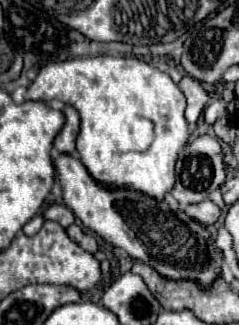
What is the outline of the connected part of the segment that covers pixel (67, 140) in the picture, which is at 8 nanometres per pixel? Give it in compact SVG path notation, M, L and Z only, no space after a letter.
M65 107L65 127L61 129L61 133L57 135L53 147L59 153L67 153L67 155L75 155L75 137L77 137L77 111L73 107Z

